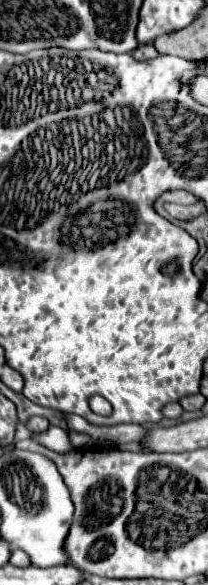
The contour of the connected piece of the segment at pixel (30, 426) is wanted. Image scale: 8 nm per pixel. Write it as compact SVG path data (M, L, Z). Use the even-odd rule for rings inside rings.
M30 417L30 419L26 421L26 429L30 431L30 435L42 433L42 431L48 429L48 419L44 419L44 417Z

